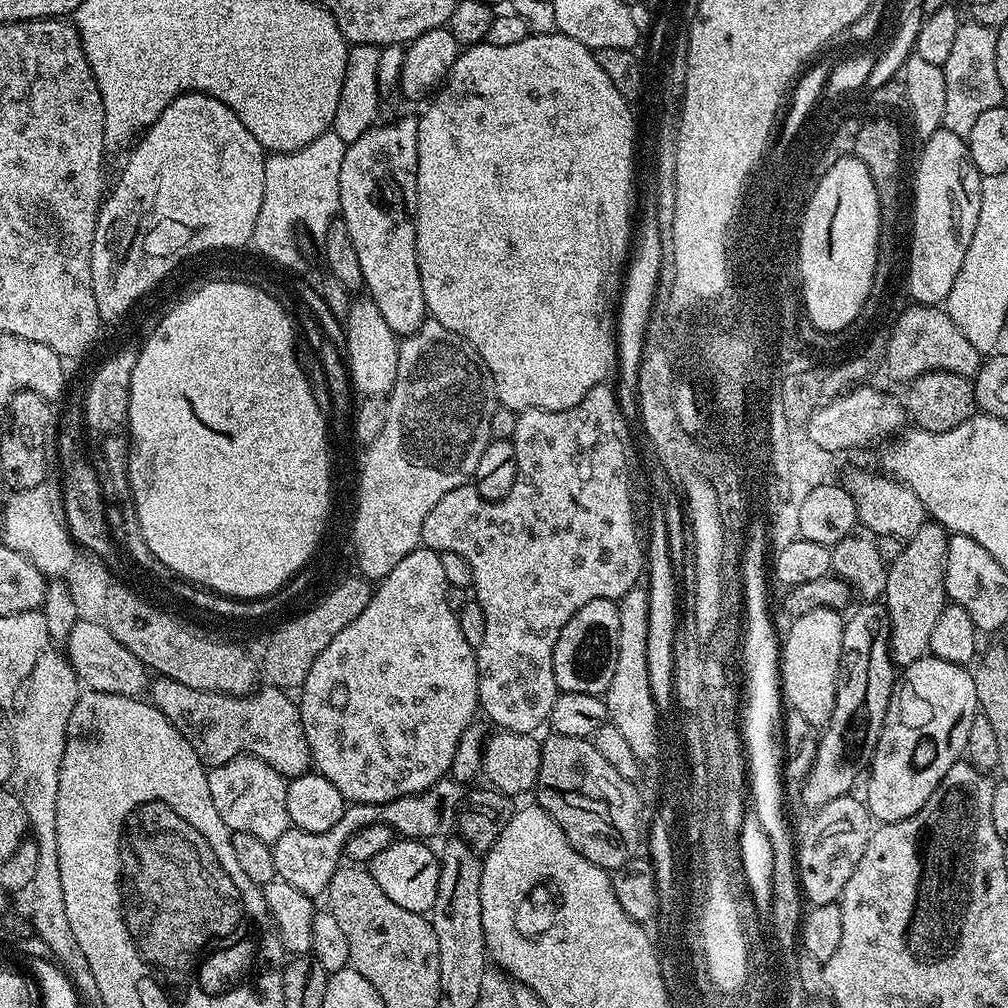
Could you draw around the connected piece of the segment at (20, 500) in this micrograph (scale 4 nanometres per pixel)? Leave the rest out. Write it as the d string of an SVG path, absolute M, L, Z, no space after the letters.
M56 474L47 475L47 477L34 488L17 489L13 491L12 496L7 500L4 508L4 542L8 548L14 549L16 553L21 553L46 576L51 575L54 569L55 575L63 575L62 572L70 571L78 562L78 548L72 538L71 532L68 531L64 518L64 496L63 481Z

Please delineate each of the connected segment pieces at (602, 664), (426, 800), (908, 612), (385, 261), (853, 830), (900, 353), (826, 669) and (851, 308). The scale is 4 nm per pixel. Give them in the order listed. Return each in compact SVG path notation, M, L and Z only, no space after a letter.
M595 600L586 602L582 610L562 626L562 634L558 634L558 646L554 646L554 678L560 692L577 692L603 697L610 686L610 678L614 678L614 670L618 667L618 604L614 600Z
M447 776L414 795L403 795L388 804L358 803L347 805L337 825L322 832L302 831L289 827L272 845L277 877L289 882L298 890L313 898L323 895L329 886L330 878L340 867L346 842L359 829L374 824L388 824L403 839L431 840L448 833L458 820L458 809L467 799L468 788L452 777Z
M925 522L917 532L908 537L902 554L898 554L898 558L894 558L894 562L888 565L882 603L888 609L888 643L892 659L897 665L907 666L918 662L918 658L929 655L930 634L946 603L944 575L948 537L949 533L941 524Z
M415 115L404 116L401 120L396 120L393 124L377 123L376 127L366 130L362 138L358 138L354 143L347 145L345 157L342 161L342 170L339 175L339 185L341 187L339 215L344 221L346 230L350 230L350 242L354 242L354 251L358 253L358 262L362 265L364 275L364 288L367 295L378 306L378 311L382 313L382 318L386 321L386 326L394 330L398 338L412 336L422 326L428 316L426 298L422 298L422 278L418 274L418 258L416 257L416 175L418 174L418 119Z
M855 795L839 796L834 802L826 802L815 809L808 820L808 825L798 834L795 845L796 869L799 872L799 884L803 899L809 905L835 904L839 901L854 866L866 850L866 842L874 831L872 813L868 811L863 799L855 800Z
M912 302L894 322L888 344L882 349L882 360L888 363L889 374L903 382L917 380L927 372L949 372L972 378L981 366L982 353L970 346L943 307Z
M823 608L810 610L810 614L802 614L791 621L788 633L783 633L782 647L779 649L779 676L783 699L791 711L802 714L810 726L820 730L825 727L834 712L836 697L836 675L840 672L840 655L842 654L842 634L845 617L837 609Z
M857 157L838 158L817 182L805 214L804 248L799 252L803 315L819 332L837 332L858 318L875 282L880 203L870 170Z

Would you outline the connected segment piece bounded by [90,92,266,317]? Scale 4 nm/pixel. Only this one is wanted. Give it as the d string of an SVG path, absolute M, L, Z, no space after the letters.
M186 92L184 95L174 98L162 114L135 141L134 147L127 153L128 161L124 164L124 169L120 172L120 177L116 180L116 185L111 185L110 191L105 195L101 205L100 213L96 219L96 229L94 230L94 242L92 243L92 253L90 254L90 278L94 286L94 298L100 302L100 310L105 316L116 316L122 312L129 315L133 308L152 287L157 286L165 279L163 274L148 274L148 248L186 248L187 250L199 250L201 248L213 248L214 246L234 246L236 249L243 249L243 244L247 245L254 234L255 222L258 219L258 212L262 208L264 200L264 187L266 186L266 149L242 126L242 118L226 102L218 102L218 98L209 96L206 92Z

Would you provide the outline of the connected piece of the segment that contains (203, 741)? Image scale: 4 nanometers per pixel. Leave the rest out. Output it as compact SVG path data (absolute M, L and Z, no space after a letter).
M161 676L151 681L150 702L183 734L186 742L194 746L194 754L198 754L209 769L245 754L257 756L285 778L305 776L313 767L300 705L282 689L247 696L225 696L222 692L199 692Z

